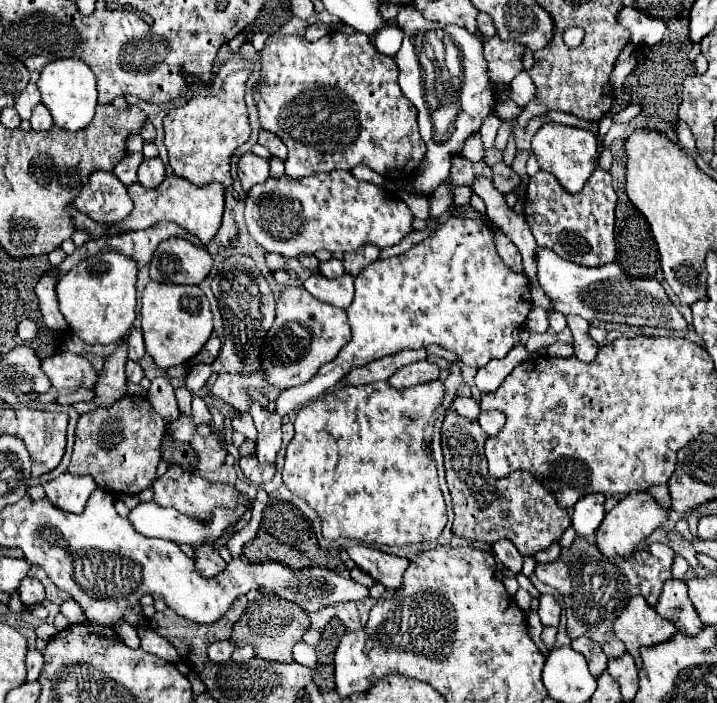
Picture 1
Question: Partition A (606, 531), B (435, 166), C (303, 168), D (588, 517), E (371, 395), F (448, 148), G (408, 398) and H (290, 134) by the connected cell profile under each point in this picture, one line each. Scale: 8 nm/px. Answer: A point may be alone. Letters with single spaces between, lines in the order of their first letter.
A
B F
C H
D
E G

